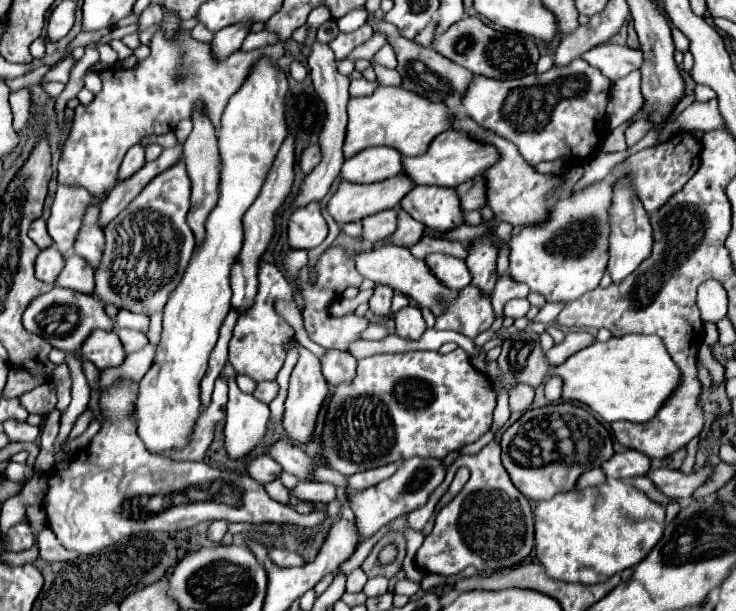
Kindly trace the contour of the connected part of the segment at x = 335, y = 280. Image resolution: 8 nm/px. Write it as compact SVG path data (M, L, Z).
M330 245L318 257L318 261L314 265L314 271L316 271L316 279L312 281L308 267L300 269L300 291L302 291L304 299L306 299L306 309L302 313L306 333L308 333L308 337L314 343L322 345L324 349L340 349L340 351L346 351L348 345L350 345L350 341L354 341L358 337L358 333L368 327L368 321L362 319L362 317L356 317L356 315L334 317L330 313L330 305L332 305L332 301L336 297L342 295L344 289L358 287L362 283L362 275L356 271L356 261L352 261L352 255L348 255L346 249L344 247L338 247L338 245Z

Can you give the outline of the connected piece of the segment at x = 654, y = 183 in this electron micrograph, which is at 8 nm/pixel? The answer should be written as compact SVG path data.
M676 133L672 135L668 141L664 141L662 145L656 145L652 149L644 149L640 153L630 155L628 159L624 159L622 163L618 163L612 169L612 181L616 181L616 177L620 177L620 173L624 173L624 169L632 169L634 177L632 177L632 185L636 185L636 195L640 197L644 209L648 213L658 211L674 193L678 193L684 183L688 183L694 173L700 167L700 151L702 151L702 143L696 135L692 133Z

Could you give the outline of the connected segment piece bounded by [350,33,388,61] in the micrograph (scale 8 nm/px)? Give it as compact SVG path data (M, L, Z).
M374 33L364 45L360 45L360 47L356 47L352 53L350 53L350 59L372 59L374 57L374 53L382 47L382 45L386 45L388 43L388 39L384 37L384 33Z

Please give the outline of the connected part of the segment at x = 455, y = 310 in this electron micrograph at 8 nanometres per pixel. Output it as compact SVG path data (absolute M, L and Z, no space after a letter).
M468 285L460 291L458 299L448 307L448 311L436 319L434 329L452 329L470 339L490 329L494 321L490 295L484 297L476 285Z

